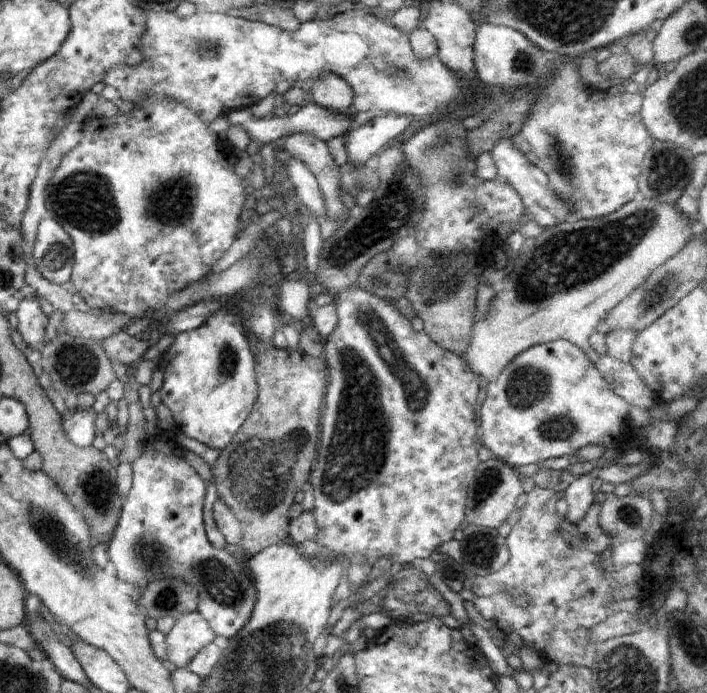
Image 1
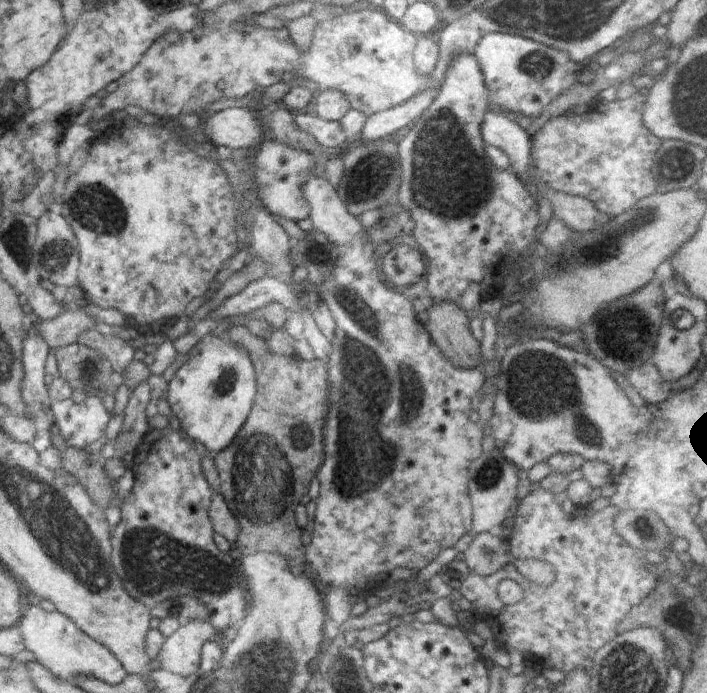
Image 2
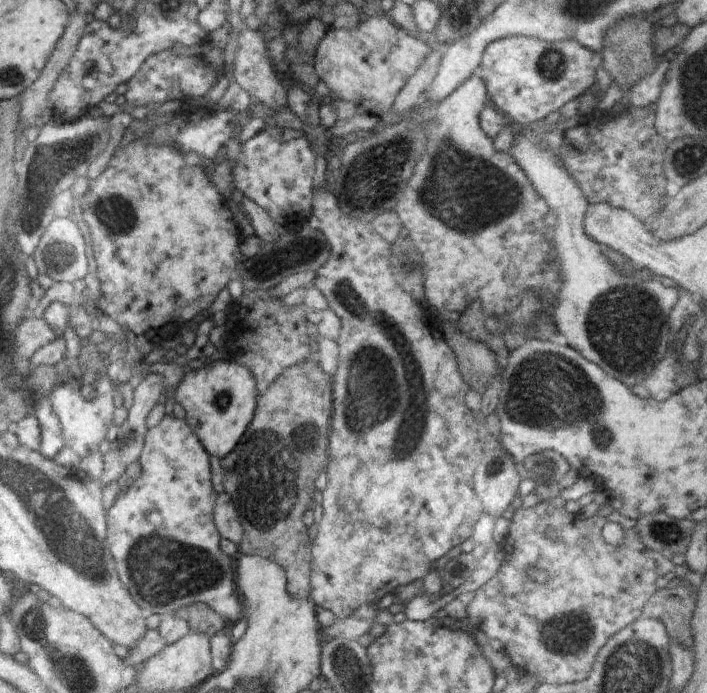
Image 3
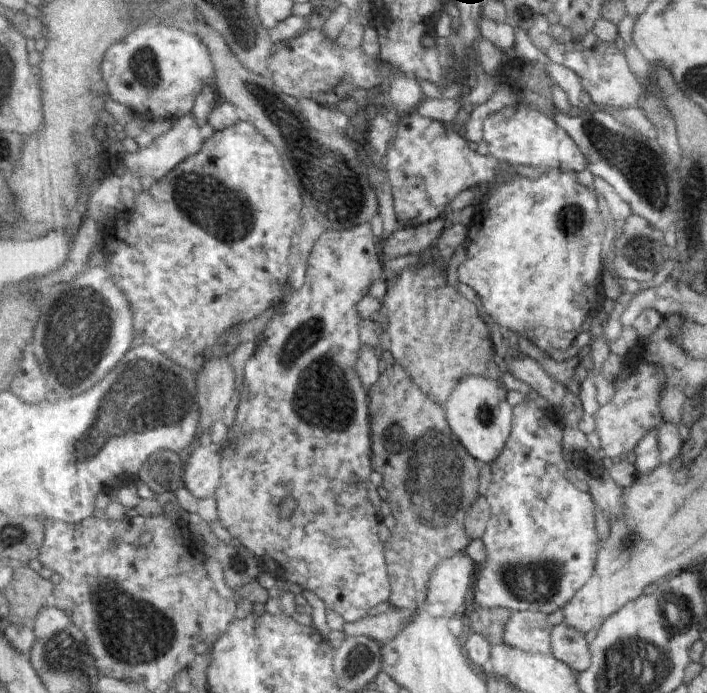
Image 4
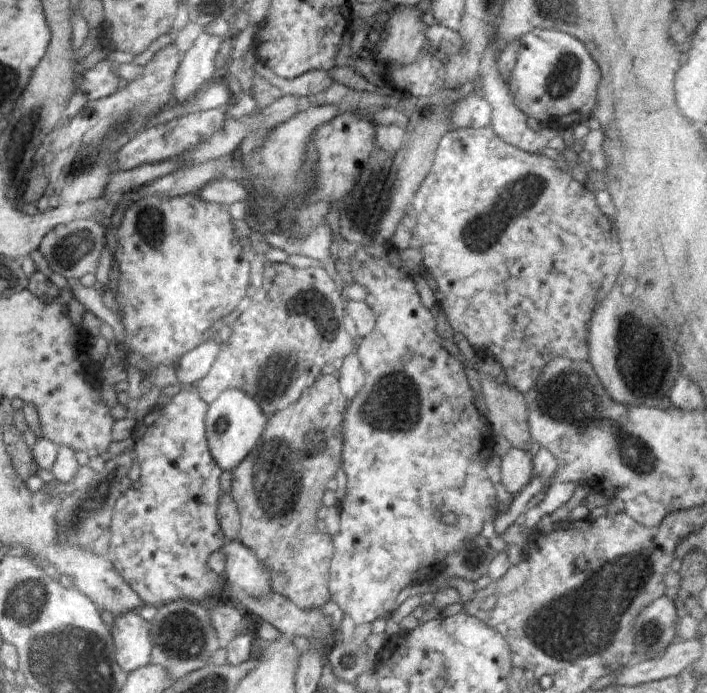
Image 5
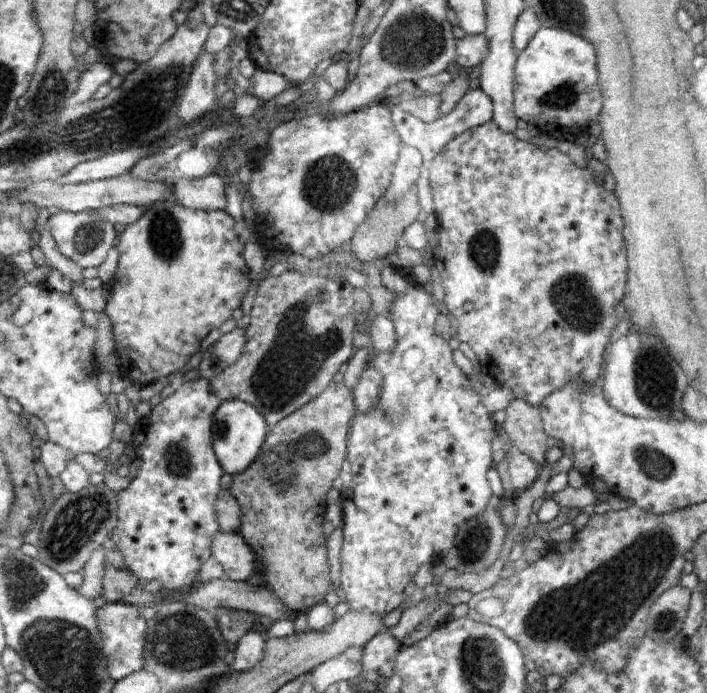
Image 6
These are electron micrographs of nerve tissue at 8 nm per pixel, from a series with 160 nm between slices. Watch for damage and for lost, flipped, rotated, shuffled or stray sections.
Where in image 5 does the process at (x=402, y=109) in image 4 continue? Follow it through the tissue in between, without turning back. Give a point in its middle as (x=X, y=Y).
(x=314, y=82)

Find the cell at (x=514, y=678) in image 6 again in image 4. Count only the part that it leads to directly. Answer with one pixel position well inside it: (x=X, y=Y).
(x=267, y=671)

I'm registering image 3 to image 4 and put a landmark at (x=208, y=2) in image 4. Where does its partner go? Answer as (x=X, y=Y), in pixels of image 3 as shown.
(x=498, y=2)

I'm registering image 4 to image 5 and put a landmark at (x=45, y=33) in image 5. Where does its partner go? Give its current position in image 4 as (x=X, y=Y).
(x=661, y=33)

